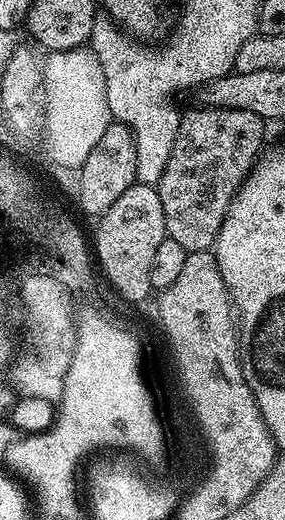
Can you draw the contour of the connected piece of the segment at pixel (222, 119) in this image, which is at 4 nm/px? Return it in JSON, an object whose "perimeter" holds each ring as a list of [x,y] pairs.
{"perimeter":[[[200,107],[181,112],[171,158],[167,158],[155,186],[159,202],[163,202],[166,237],[179,242],[187,254],[210,251],[217,243],[217,234],[229,203],[266,143],[267,124],[259,114],[238,108]]]}

